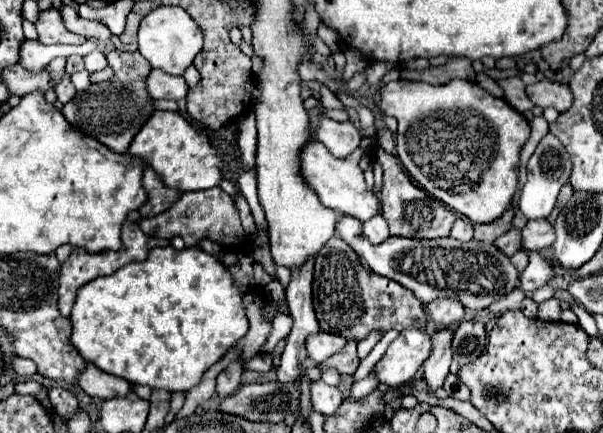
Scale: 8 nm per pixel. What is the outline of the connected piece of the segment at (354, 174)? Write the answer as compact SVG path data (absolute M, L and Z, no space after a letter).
M310 140L302 150L300 150L300 172L304 182L316 192L316 196L320 198L320 202L340 214L348 214L358 218L360 222L370 220L372 216L376 216L380 212L380 202L374 196L372 190L368 190L362 170L358 166L360 158L362 158L362 150L356 150L354 154L346 156L346 158L334 158L326 146L322 146L320 142Z

